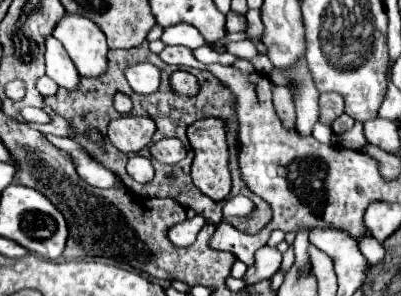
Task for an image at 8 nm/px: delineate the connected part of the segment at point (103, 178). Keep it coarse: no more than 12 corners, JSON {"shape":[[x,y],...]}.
{"shape":[[49,134],[53,146],[69,152],[79,176],[95,188],[119,186],[117,176],[95,162],[77,142]]}

